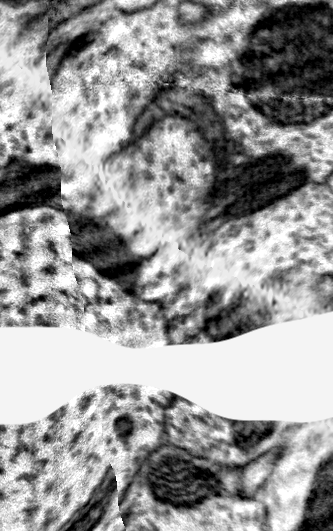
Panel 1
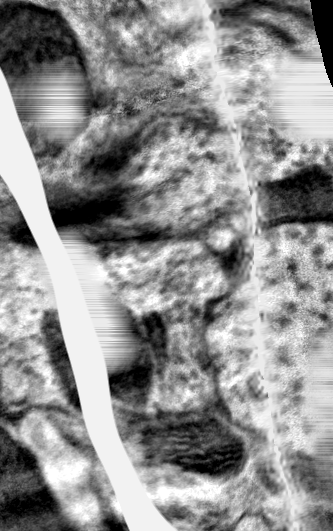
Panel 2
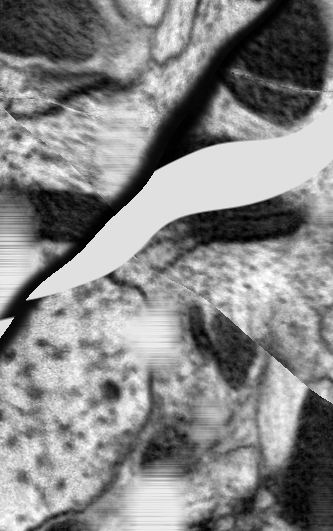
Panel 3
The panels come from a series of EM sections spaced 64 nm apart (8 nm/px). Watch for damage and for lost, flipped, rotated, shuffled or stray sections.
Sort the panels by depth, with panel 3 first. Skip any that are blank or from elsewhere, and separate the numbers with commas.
3, 1, 2

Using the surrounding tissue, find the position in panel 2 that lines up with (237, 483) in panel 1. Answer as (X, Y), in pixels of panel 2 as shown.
(152, 447)

